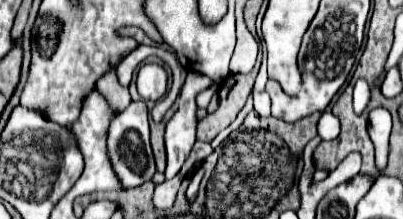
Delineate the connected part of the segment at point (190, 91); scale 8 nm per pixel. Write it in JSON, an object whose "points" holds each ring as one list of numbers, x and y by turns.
{"points":[[188,72,178,96,178,110,166,124,166,180,174,178,196,142,196,94,212,84,198,72]]}

